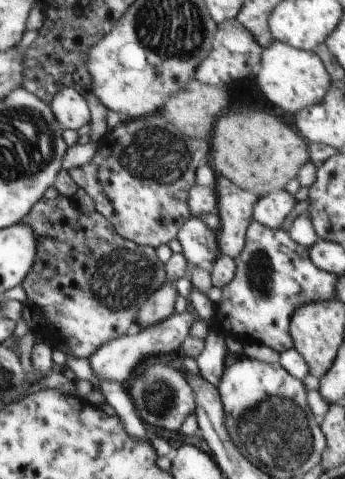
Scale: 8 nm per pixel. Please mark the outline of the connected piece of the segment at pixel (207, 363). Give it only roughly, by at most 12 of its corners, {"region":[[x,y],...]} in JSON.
{"region":[[209,329],[196,359],[199,375],[215,387],[221,382],[228,348]]}

